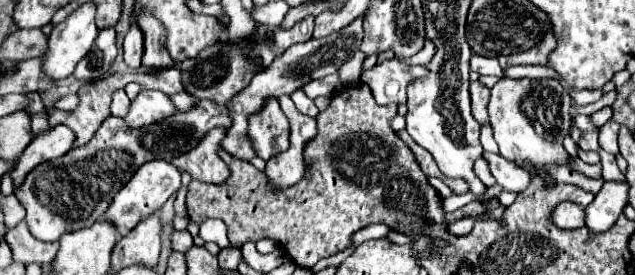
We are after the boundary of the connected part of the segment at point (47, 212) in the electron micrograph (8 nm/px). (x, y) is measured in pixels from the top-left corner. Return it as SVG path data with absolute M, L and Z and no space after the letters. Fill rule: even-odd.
M215 108L215 124L191 124L191 130L183 130L183 134L171 130L171 124L165 124L165 130L131 130L129 126L125 126L125 122L121 118L109 116L87 144L69 150L65 156L61 156L57 160L39 164L27 176L23 186L19 186L17 198L27 212L25 222L29 226L29 232L41 242L55 242L65 232L81 230L81 228L95 224L103 216L103 212L109 208L111 198L127 184L127 180L135 174L135 170L139 166L143 166L149 160L171 160L179 154L185 154L187 150L193 150L205 138L205 134L209 130L227 128L227 126L231 126L227 108Z

